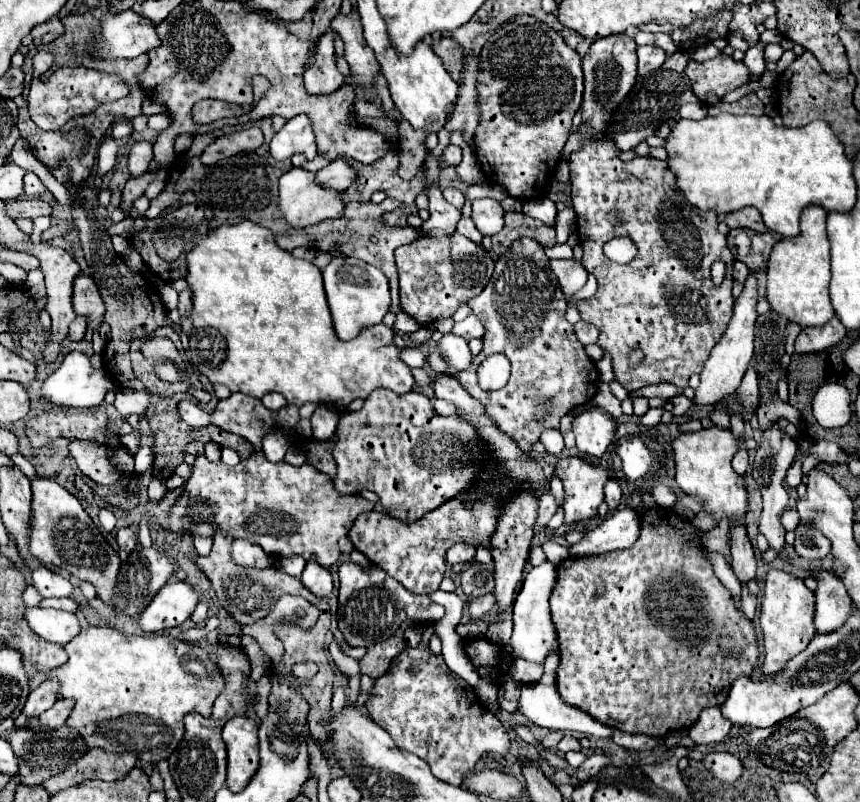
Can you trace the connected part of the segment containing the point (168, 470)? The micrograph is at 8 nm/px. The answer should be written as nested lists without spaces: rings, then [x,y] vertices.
[[[150,397],[150,407],[146,409],[146,413],[144,413],[144,417],[148,419],[148,423],[150,423],[150,429],[152,429],[152,439],[154,439],[154,445],[152,445],[152,451],[154,451],[154,471],[152,471],[152,475],[154,477],[158,477],[158,479],[168,479],[172,473],[174,473],[174,469],[176,469],[176,465],[182,461],[182,455],[184,455],[184,447],[188,445],[188,443],[192,443],[192,441],[202,441],[202,443],[208,443],[208,441],[212,441],[212,443],[216,443],[216,445],[220,445],[220,447],[230,447],[230,449],[234,449],[238,455],[240,455],[240,459],[246,459],[254,449],[252,449],[252,445],[244,439],[244,437],[240,437],[240,435],[232,435],[232,433],[228,433],[228,431],[224,431],[224,429],[220,429],[220,427],[216,427],[216,425],[206,425],[206,427],[200,427],[200,429],[194,429],[194,427],[188,427],[186,423],[182,423],[180,421],[180,415],[178,415],[178,401],[176,399],[162,399],[162,397]]]

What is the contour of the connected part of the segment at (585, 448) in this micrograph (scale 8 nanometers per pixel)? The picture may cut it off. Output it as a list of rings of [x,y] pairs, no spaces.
[[[588,409],[580,415],[574,417],[574,423],[572,423],[572,431],[576,435],[576,449],[588,457],[602,457],[604,451],[608,449],[608,445],[612,443],[614,439],[614,433],[616,433],[616,421],[608,415],[602,415],[600,411],[596,409]]]

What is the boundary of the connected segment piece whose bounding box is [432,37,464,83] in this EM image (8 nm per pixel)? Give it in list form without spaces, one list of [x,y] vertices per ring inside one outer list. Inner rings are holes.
[[[434,37],[432,43],[432,51],[442,59],[446,71],[452,75],[452,79],[456,83],[460,83],[460,75],[462,75],[462,47],[450,39],[450,37]]]

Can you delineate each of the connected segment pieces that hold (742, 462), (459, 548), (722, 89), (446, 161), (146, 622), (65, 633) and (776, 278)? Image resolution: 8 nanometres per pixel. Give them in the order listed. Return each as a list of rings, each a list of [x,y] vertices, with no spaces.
[[[740,449],[740,451],[734,455],[732,467],[738,471],[738,475],[746,475],[746,471],[748,471],[748,451],[746,451],[746,449]]]
[[[456,543],[456,545],[452,545],[452,547],[448,549],[446,561],[448,561],[448,565],[468,563],[468,561],[474,559],[474,553],[476,553],[476,549],[474,549],[472,545],[468,545],[468,543]]]
[[[718,55],[704,63],[688,61],[686,75],[692,81],[694,95],[702,101],[702,105],[710,107],[720,103],[726,93],[744,85],[750,73],[742,61],[734,61],[728,55]]]
[[[448,145],[444,149],[444,153],[440,155],[440,161],[442,161],[442,165],[454,165],[456,167],[462,161],[462,149],[456,145]]]
[[[184,581],[166,583],[148,603],[148,607],[140,611],[138,617],[132,617],[132,621],[146,633],[158,633],[184,623],[196,605],[198,593]]]
[[[30,607],[24,613],[30,629],[52,643],[68,643],[74,635],[80,633],[80,623],[74,613],[60,611],[60,609],[42,609]]]
[[[806,207],[800,217],[800,235],[792,239],[780,239],[768,259],[768,283],[766,299],[770,309],[784,315],[790,323],[808,327],[824,327],[834,317],[830,303],[830,245],[826,237],[826,217],[822,207]]]

